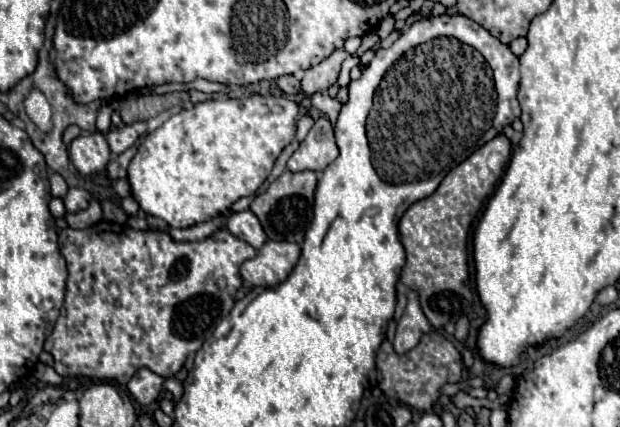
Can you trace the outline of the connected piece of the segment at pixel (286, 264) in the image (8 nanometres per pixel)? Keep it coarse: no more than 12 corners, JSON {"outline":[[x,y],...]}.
{"outline":[[267,241],[241,265],[255,287],[275,287],[299,259],[299,245]]}

